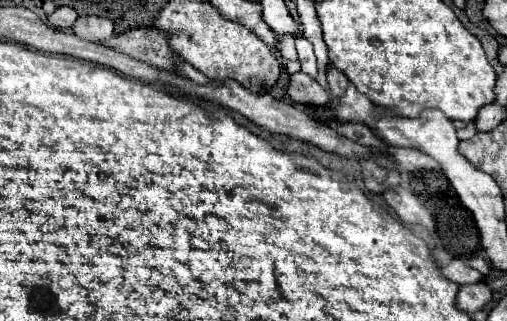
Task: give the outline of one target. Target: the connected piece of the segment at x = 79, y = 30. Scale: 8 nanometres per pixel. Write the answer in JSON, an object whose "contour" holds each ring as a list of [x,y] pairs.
{"contour":[[[79,16],[77,22],[73,24],[73,32],[79,38],[85,38],[89,42],[101,42],[101,40],[113,36],[113,26],[115,26],[115,22],[111,18]]]}

